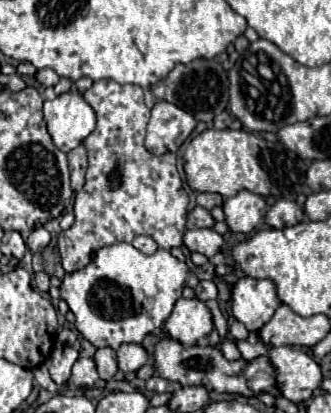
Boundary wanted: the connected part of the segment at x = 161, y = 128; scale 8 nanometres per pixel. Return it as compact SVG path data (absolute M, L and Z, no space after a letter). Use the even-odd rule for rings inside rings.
M159 101L151 109L151 119L147 125L145 147L153 155L163 155L167 151L177 151L181 143L191 135L197 121L187 111L173 103Z

